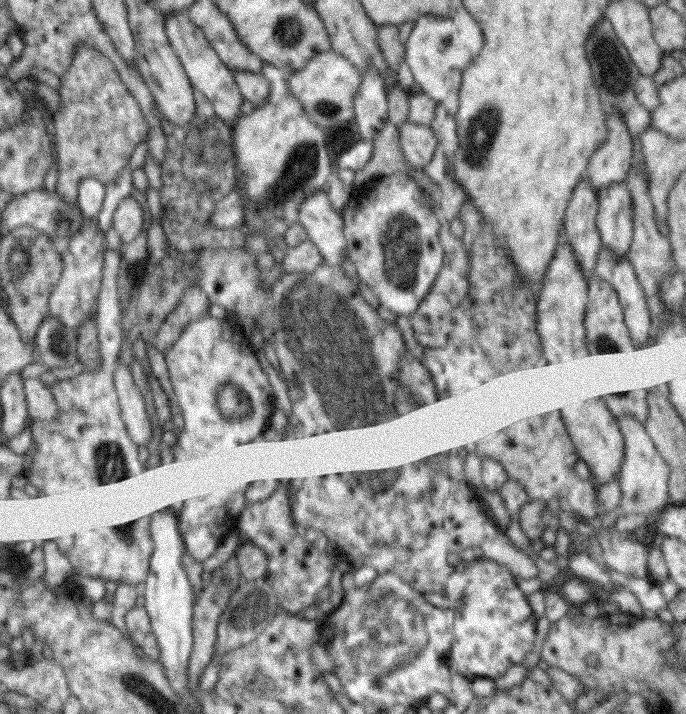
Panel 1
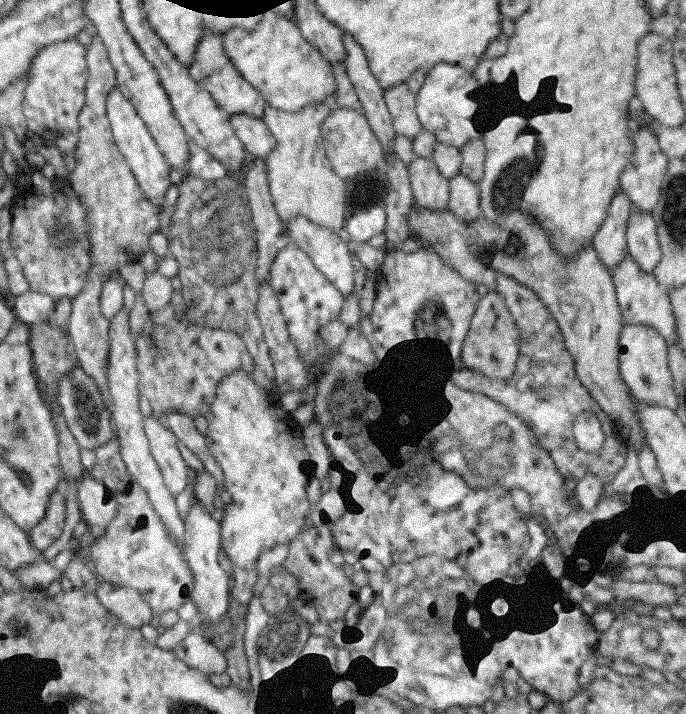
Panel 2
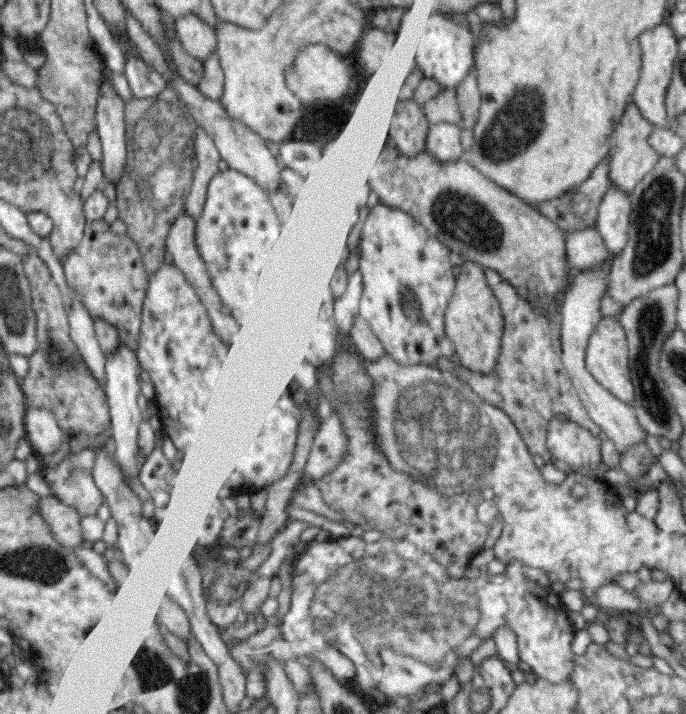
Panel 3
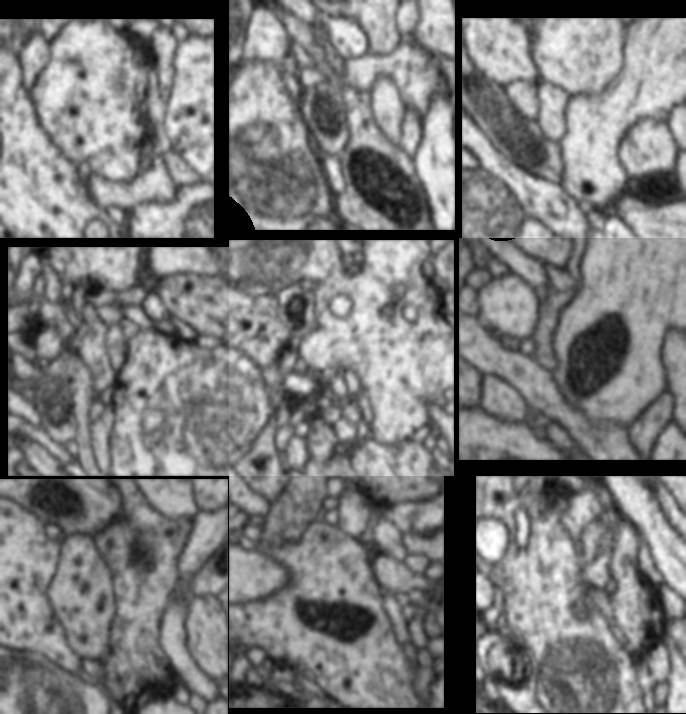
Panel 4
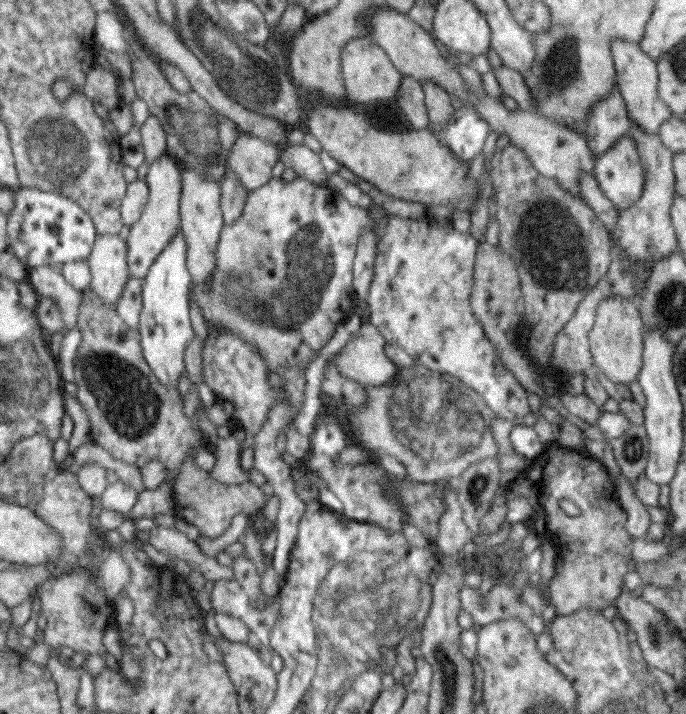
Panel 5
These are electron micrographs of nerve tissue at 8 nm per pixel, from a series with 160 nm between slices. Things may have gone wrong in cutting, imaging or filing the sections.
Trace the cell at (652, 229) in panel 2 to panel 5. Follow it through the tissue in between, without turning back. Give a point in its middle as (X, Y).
(619, 173)

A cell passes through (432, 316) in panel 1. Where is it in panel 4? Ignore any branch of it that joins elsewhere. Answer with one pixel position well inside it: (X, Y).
(82, 593)

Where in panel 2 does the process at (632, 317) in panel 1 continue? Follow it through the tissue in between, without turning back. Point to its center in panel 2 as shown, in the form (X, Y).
(643, 302)

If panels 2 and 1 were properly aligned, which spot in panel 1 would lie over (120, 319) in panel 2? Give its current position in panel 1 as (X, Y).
(94, 236)

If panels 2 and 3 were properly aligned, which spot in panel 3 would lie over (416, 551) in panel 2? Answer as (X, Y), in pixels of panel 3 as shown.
(373, 537)

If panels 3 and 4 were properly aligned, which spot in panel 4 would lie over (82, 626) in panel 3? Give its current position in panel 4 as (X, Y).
(389, 680)

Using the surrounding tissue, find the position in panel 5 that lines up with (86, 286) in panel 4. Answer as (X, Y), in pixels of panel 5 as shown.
(256, 463)

